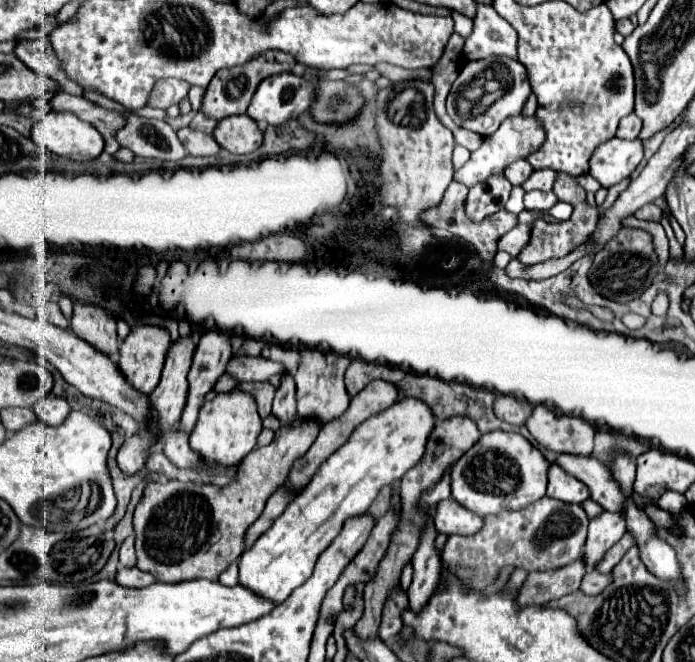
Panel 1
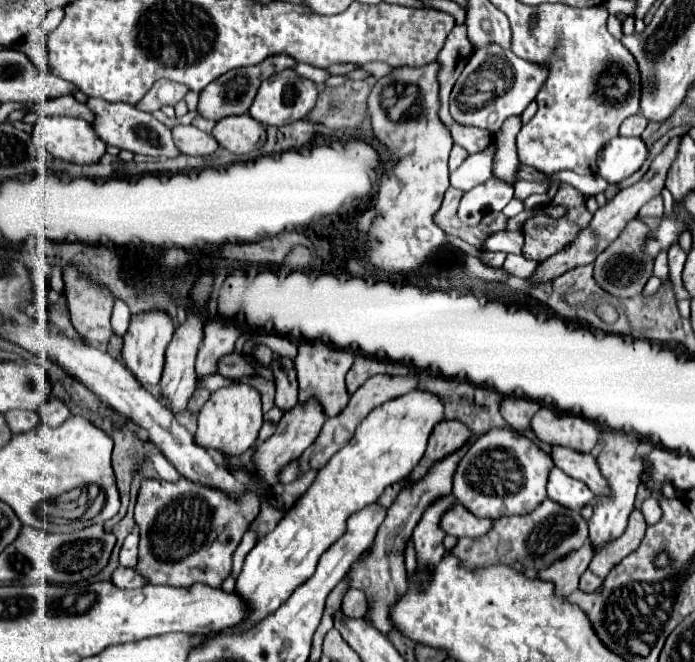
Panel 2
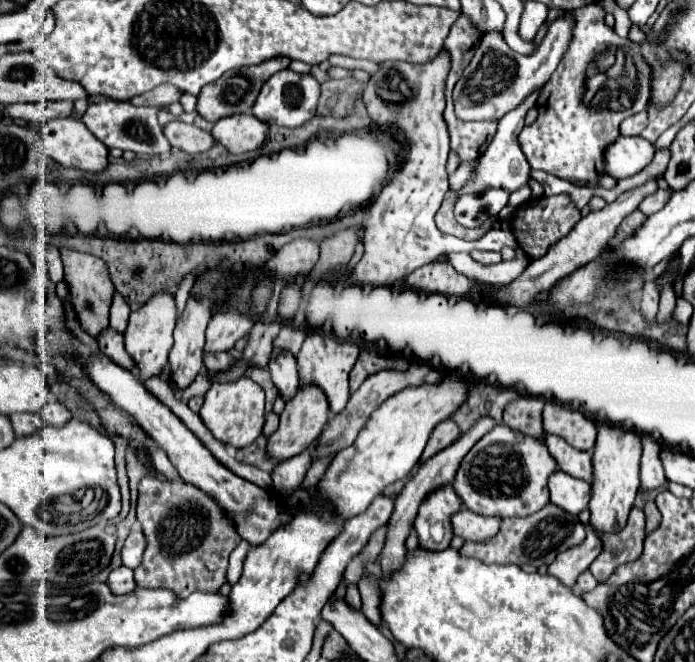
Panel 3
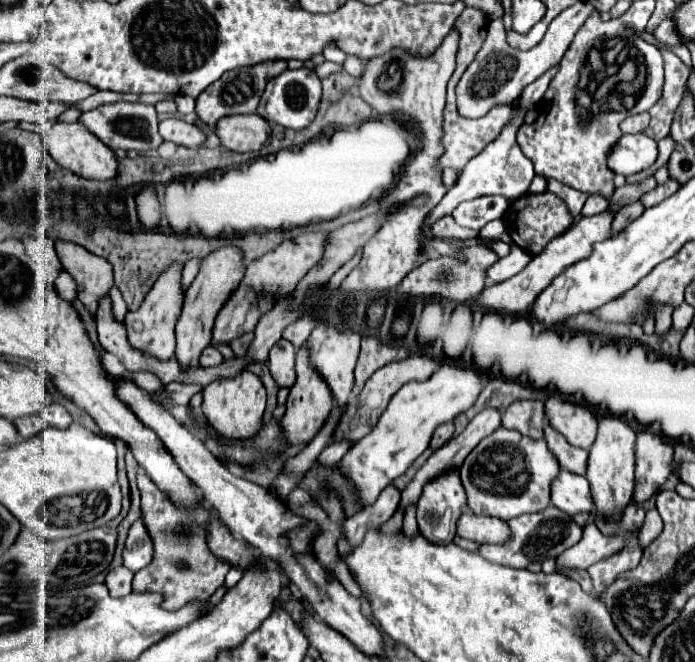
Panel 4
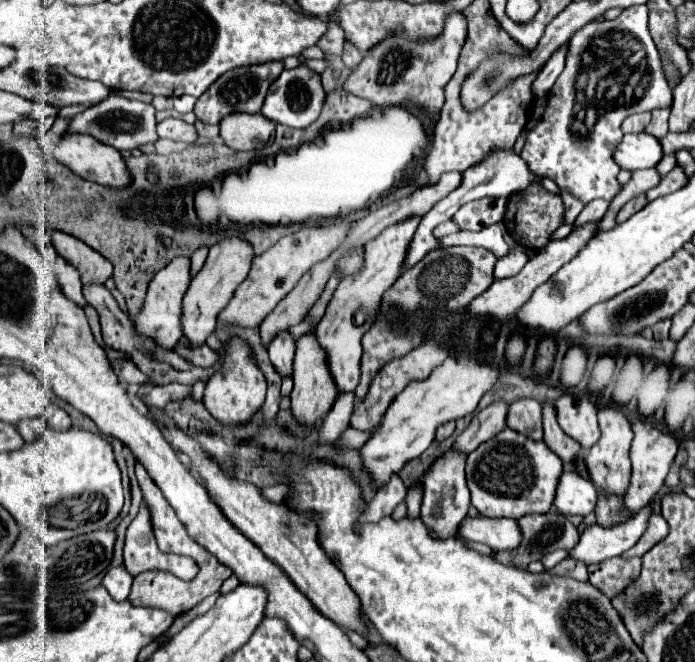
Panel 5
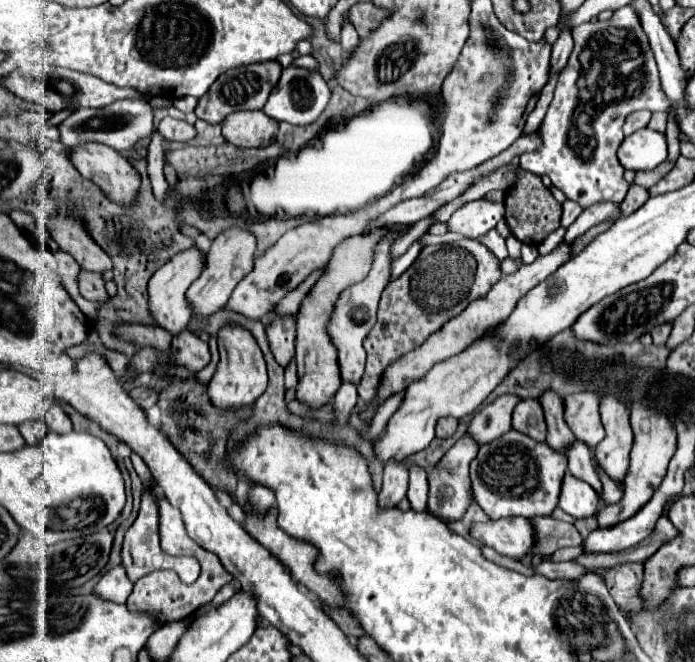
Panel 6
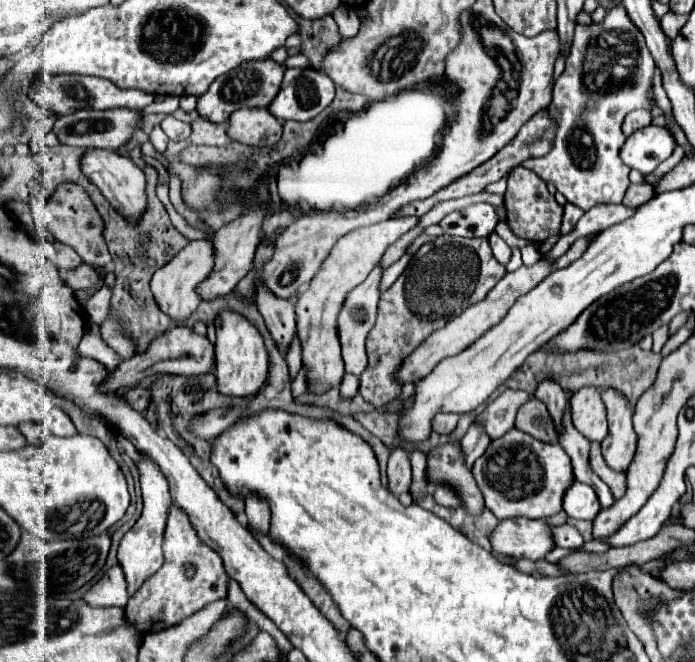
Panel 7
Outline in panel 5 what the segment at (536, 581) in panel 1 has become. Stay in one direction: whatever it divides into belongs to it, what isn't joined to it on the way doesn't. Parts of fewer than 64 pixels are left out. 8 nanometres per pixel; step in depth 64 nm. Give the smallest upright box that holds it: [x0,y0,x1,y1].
[570,504,654,564]

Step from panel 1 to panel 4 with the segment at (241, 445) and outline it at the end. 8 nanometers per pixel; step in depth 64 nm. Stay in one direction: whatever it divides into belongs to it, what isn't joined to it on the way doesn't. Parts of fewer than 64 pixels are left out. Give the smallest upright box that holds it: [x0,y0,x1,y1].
[202,370,266,438]

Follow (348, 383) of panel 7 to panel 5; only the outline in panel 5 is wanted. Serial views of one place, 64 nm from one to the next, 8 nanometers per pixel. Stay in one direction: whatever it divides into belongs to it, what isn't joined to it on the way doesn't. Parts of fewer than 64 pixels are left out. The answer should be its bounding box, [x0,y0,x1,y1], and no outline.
[320,392,354,442]

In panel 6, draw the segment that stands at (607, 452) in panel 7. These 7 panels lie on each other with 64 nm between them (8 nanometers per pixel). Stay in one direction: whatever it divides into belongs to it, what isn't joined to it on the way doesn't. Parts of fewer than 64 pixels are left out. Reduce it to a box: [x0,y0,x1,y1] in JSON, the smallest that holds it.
[594,394,632,482]

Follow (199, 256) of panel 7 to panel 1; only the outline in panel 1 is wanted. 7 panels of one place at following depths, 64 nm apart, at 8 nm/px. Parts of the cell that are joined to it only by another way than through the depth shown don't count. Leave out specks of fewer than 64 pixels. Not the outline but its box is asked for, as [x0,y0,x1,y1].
[118,324,170,394]

